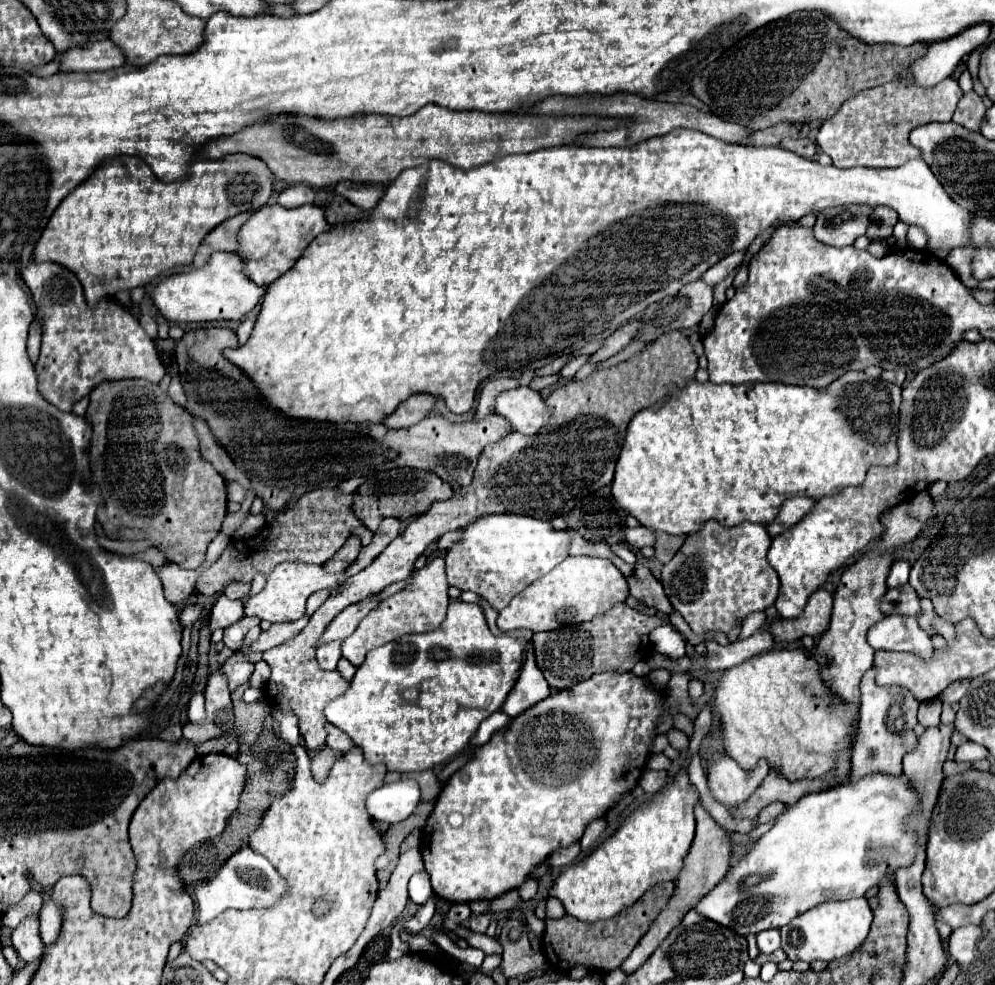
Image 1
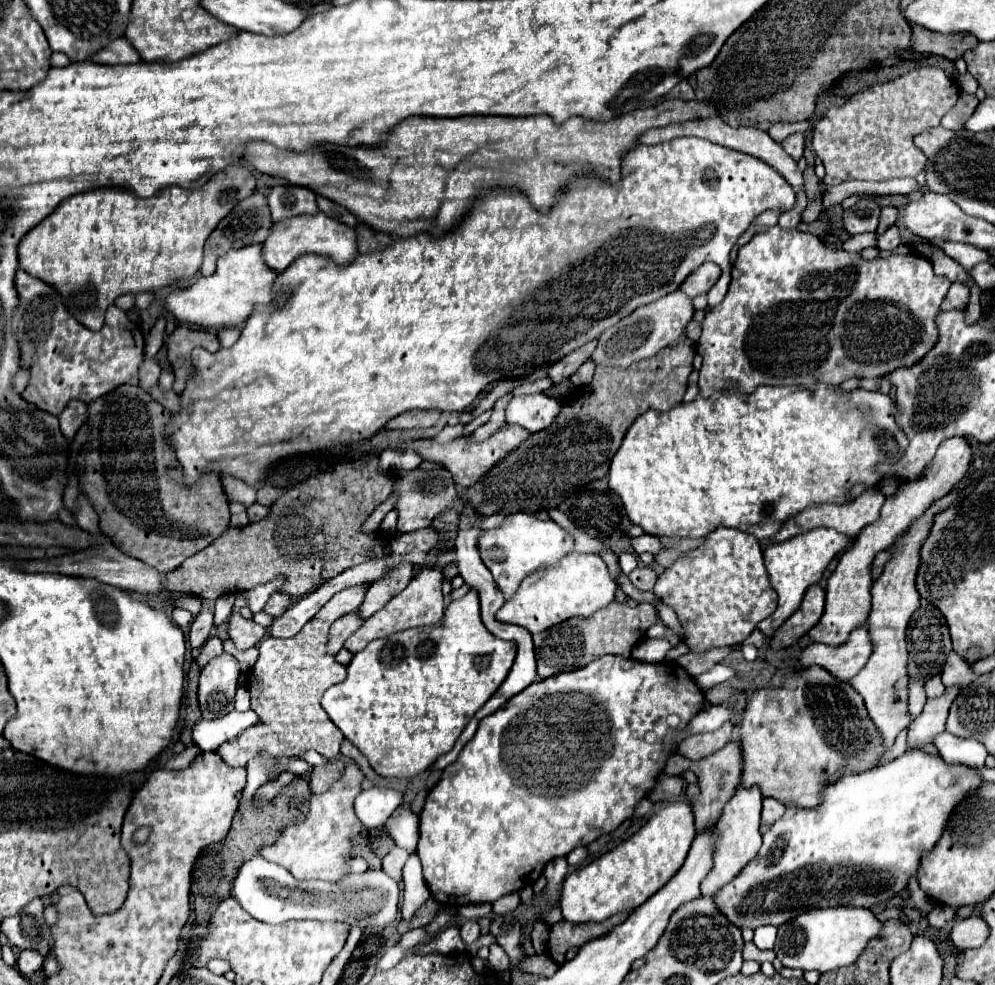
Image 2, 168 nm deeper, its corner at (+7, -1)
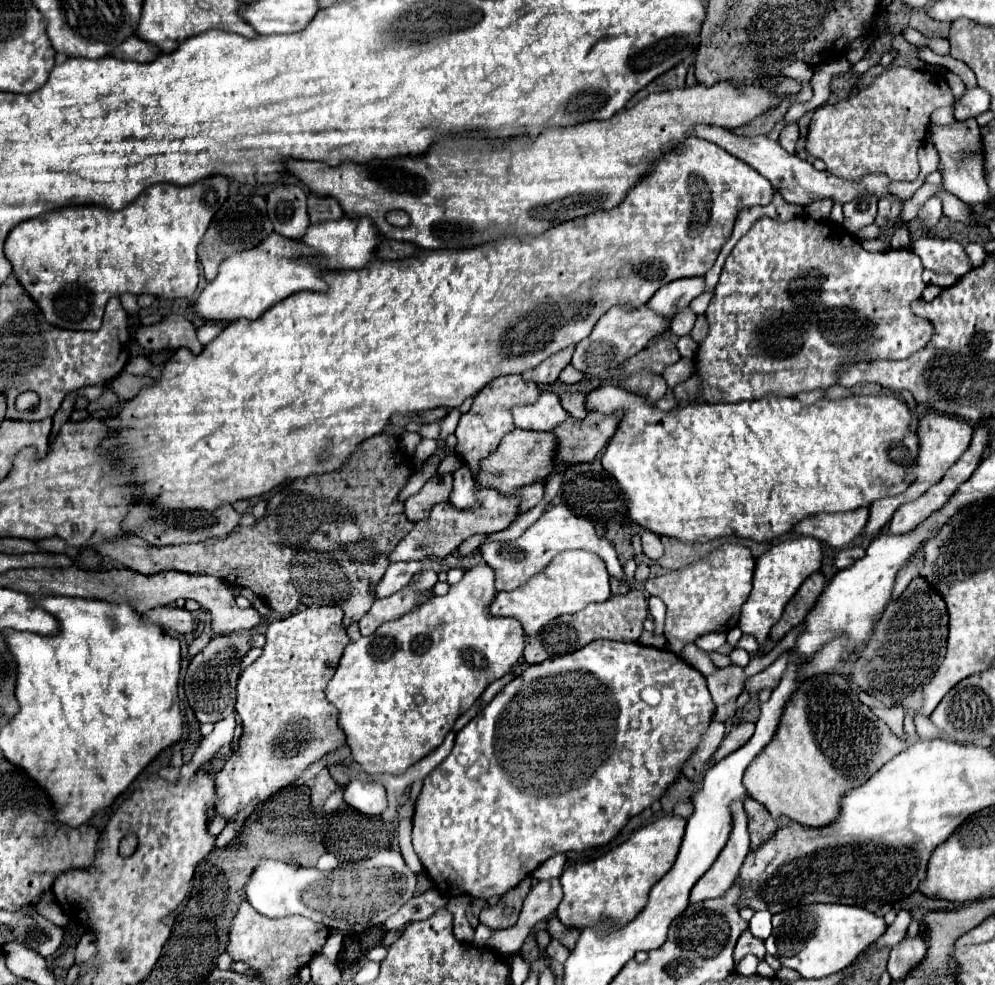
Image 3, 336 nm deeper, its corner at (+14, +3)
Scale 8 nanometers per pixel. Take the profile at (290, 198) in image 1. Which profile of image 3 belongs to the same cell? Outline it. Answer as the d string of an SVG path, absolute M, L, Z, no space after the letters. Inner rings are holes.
M277 184L267 194L267 212L275 232L285 238L299 238L309 226L307 194L297 184Z

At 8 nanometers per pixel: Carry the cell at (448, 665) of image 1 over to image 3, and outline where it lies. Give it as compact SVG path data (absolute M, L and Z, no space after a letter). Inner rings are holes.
M479 564L467 570L463 580L453 584L445 596L433 596L417 610L381 624L375 634L359 638L345 648L325 696L339 710L339 728L347 736L353 758L369 776L385 772L403 774L411 764L433 752L445 740L455 720L473 706L483 690L517 664L523 654L525 632L513 618L493 618L487 614L485 606L493 596L493 570L487 564ZM417 696L423 696L423 700L417 702Z

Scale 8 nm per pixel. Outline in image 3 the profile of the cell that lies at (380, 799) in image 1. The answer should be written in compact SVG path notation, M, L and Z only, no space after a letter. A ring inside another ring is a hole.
M351 780L345 786L345 802L357 808L363 816L379 816L387 808L385 788L379 782L365 782L365 780Z

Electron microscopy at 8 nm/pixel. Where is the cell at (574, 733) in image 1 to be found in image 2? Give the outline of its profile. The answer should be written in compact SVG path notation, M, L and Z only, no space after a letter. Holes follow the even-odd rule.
M606 654L602 658L592 660L588 666L572 670L572 672L560 672L556 676L538 680L536 684L530 684L516 696L512 696L508 702L504 702L502 708L498 708L494 714L480 720L478 730L474 738L462 748L458 760L444 768L440 782L432 788L432 792L426 798L424 810L420 814L420 842L416 848L416 854L422 860L424 866L424 878L428 882L428 888L432 896L442 904L450 908L458 908L462 904L474 904L474 902L496 902L498 898L516 892L530 886L534 882L534 876L538 878L544 872L544 866L560 856L566 856L576 846L588 846L602 834L614 832L626 818L630 818L640 804L642 798L654 788L658 776L662 774L666 760L672 756L672 742L678 732L682 732L690 720L702 712L704 708L704 692L698 688L694 678L678 664L678 662L640 662L634 658L624 656L612 656ZM676 714L680 718L680 724L676 728L670 728L666 724L668 716Z

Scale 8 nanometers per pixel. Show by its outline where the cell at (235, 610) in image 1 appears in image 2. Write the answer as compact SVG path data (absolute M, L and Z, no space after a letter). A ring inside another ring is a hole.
M202 610L190 624L190 644L192 648L200 648L208 636L210 636L210 628L212 628L212 612Z

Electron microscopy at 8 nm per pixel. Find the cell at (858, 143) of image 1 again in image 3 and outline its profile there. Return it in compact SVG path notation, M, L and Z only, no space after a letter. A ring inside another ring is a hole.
M891 68L849 100L819 106L811 118L805 148L825 162L829 174L845 180L873 172L911 182L919 176L917 150L927 140L931 112L953 102L951 88L941 76L913 68Z

